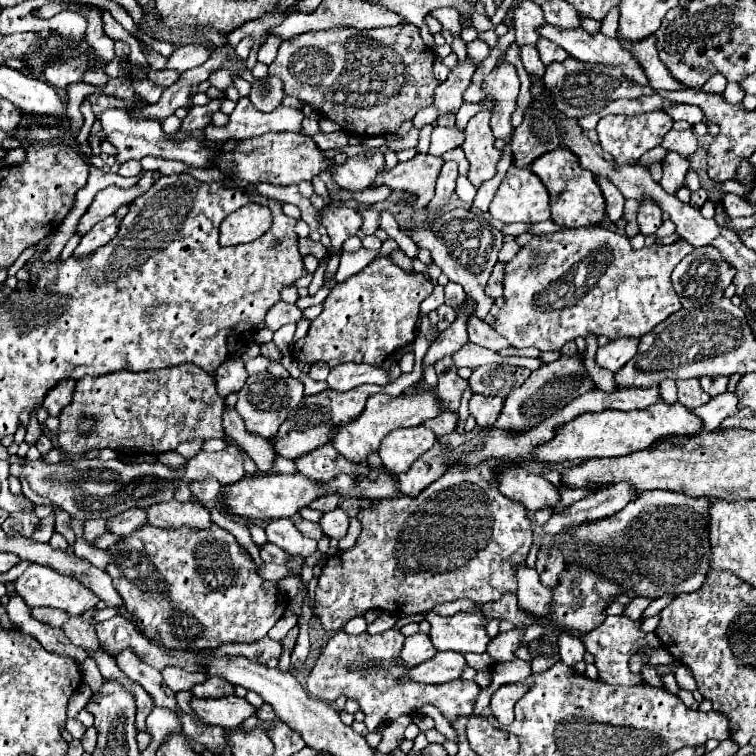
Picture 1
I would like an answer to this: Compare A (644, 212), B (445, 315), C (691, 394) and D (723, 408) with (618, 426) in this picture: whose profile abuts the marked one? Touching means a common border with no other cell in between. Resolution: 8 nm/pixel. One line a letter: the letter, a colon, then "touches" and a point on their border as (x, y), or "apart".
A: apart
B: apart
C: touches (684, 406)
D: touches (699, 418)

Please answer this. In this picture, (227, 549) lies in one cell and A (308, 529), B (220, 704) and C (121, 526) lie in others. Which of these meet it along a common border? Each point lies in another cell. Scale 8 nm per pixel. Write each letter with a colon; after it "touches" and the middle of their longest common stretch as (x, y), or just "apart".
A: apart
B: apart
C: touches (134, 530)

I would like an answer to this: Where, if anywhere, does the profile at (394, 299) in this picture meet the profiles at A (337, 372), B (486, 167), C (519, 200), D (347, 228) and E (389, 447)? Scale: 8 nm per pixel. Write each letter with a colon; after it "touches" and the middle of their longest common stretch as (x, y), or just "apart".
A: touches (358, 363)
B: apart
C: apart
D: apart
E: apart

